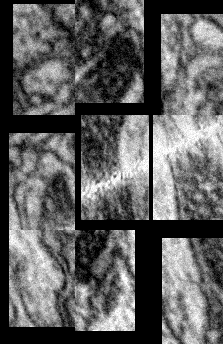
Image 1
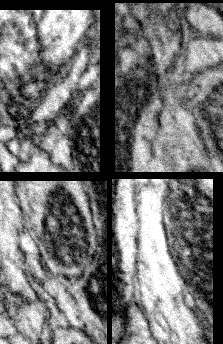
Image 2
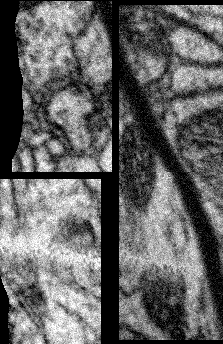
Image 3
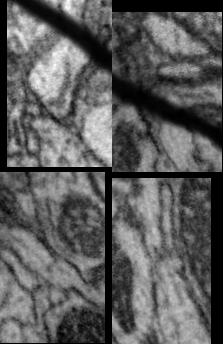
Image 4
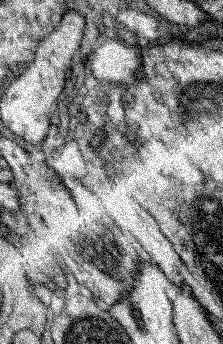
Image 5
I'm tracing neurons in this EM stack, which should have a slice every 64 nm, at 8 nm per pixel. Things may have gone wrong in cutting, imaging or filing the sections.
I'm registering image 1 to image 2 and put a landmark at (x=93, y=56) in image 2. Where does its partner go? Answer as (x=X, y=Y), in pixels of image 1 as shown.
(x=86, y=32)

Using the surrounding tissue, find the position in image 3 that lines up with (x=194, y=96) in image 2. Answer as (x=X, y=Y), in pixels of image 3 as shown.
(x=178, y=129)

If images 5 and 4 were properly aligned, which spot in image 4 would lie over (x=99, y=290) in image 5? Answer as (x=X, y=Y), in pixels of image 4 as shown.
(x=92, y=282)

